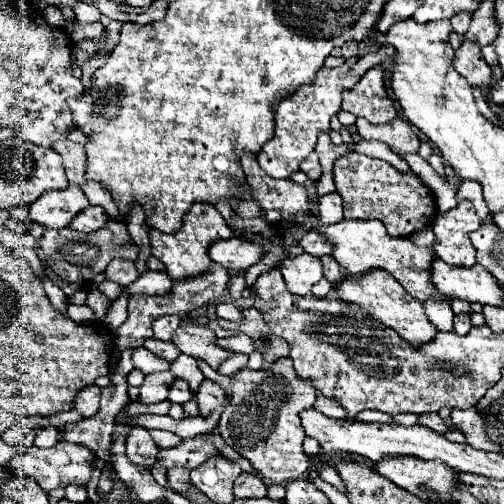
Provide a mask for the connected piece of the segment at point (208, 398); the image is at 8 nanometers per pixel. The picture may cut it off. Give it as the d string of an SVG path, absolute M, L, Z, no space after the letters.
M203 379L203 383L197 389L197 403L201 407L201 415L205 417L209 413L207 411L207 405L221 405L223 399L225 399L223 387L219 383L215 383L215 381Z

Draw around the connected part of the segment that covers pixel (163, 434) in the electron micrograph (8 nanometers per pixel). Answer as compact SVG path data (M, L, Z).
M151 429L149 433L151 433L153 441L157 443L157 447L161 447L161 449L171 449L171 447L177 446L183 440L181 437L179 437L179 435L175 435L175 433L171 433L171 431Z

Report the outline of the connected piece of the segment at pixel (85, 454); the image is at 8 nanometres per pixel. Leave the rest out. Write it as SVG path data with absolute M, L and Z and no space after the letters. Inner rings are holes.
M57 443L55 447L51 449L37 449L37 447L23 447L13 459L9 459L3 467L21 475L21 477L31 477L37 481L37 485L43 489L43 491L51 491L59 485L69 485L69 483L79 483L79 485L85 485L91 477L91 471L93 471L93 461L95 461L95 455L87 449L87 447L81 447L81 445L75 445L75 443Z

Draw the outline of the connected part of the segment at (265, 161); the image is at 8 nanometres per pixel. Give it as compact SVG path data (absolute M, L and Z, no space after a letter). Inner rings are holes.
M365 59L363 65L359 63L355 67L321 67L311 85L301 85L293 95L283 99L275 111L275 135L271 141L263 145L263 149L257 155L259 165L275 179L287 179L289 175L297 173L301 161L315 149L319 133L327 133L331 117L341 111L341 93L353 87L361 79L365 69L371 67L373 65Z

